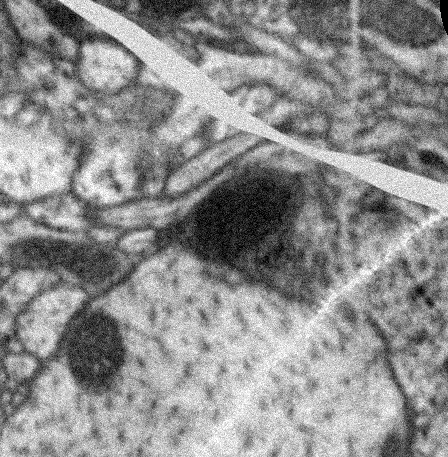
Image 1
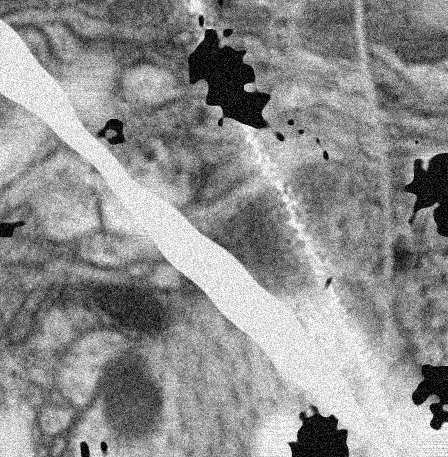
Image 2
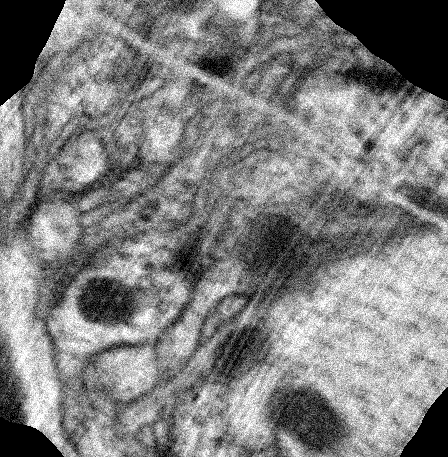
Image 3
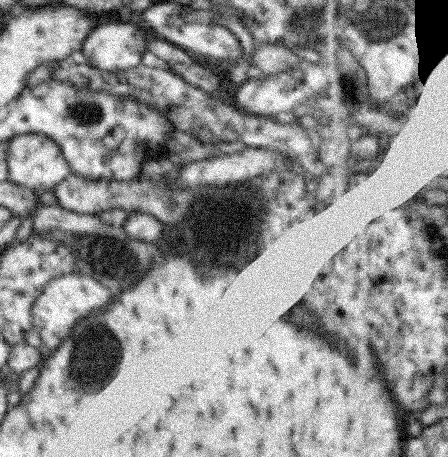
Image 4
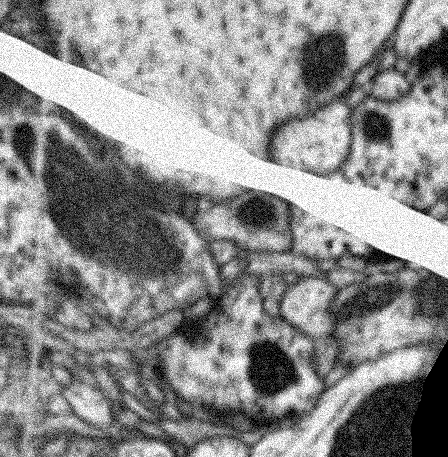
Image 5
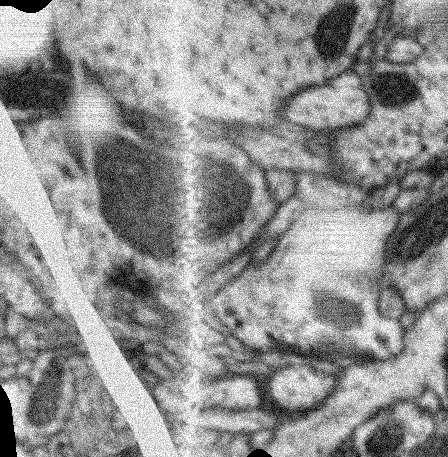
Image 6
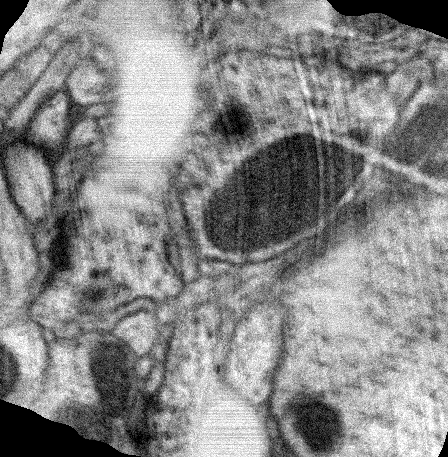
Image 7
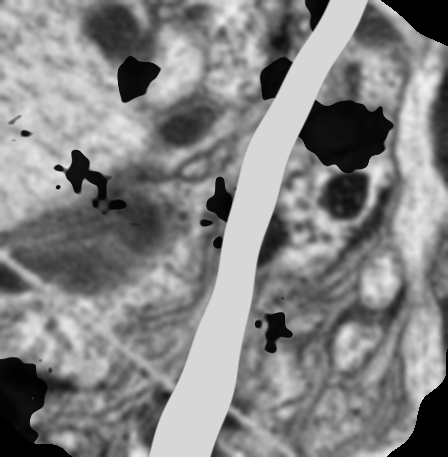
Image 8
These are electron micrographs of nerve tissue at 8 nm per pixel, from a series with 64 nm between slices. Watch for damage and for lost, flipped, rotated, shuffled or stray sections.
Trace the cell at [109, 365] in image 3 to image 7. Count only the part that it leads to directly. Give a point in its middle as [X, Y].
[141, 329]

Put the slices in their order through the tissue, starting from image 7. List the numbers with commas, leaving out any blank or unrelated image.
7, 6, 5, 8, 3, 4, 2, 1

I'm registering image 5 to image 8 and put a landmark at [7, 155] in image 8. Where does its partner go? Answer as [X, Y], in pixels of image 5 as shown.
[153, 46]

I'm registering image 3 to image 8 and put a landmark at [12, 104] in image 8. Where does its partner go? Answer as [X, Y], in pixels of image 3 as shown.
[424, 356]

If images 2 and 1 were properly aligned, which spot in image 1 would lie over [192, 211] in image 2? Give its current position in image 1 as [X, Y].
[150, 208]

